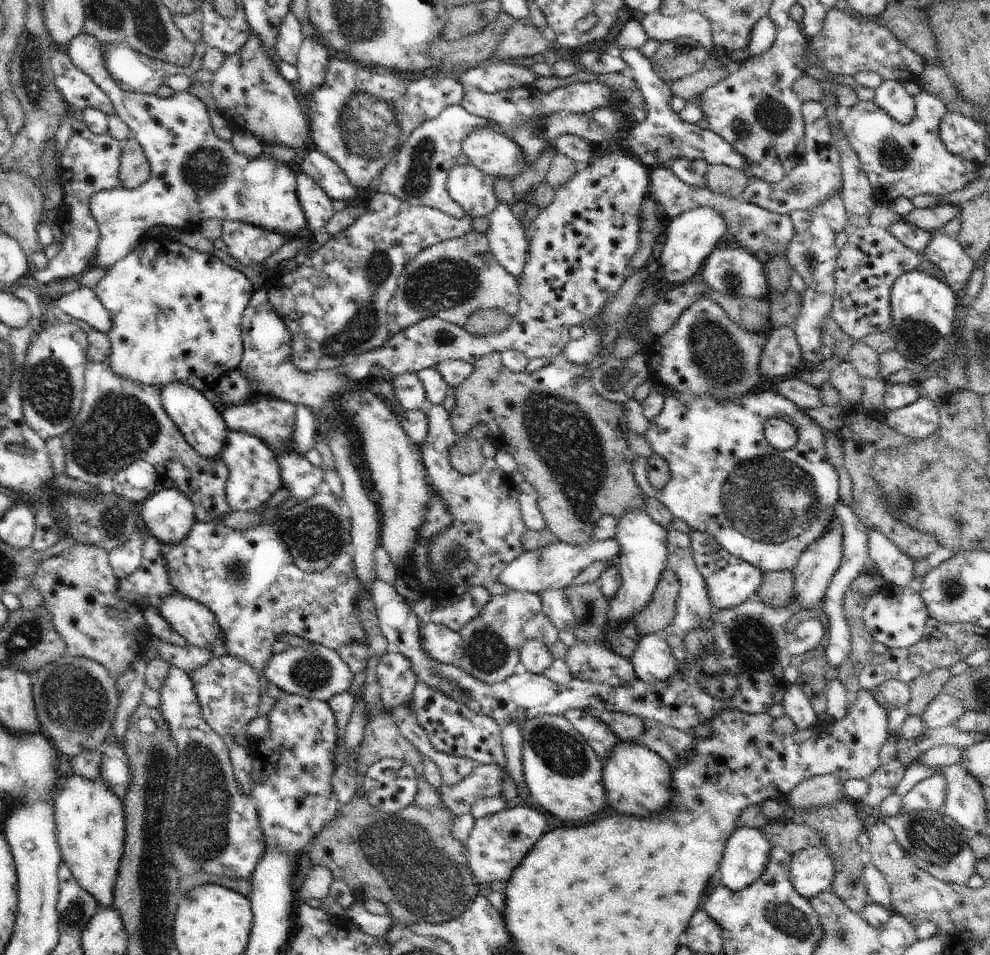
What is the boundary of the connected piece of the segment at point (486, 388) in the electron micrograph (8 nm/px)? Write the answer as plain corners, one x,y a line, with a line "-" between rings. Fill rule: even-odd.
492,352
483,355
482,358
478,358
474,362
474,370
459,386
453,389
454,400
456,405
451,411
450,421
454,430
456,430
456,436
466,436
472,428
478,424
486,424
489,430
489,437
493,440
495,445
509,453
516,460
518,464
517,470
520,471
526,481
528,481
536,489
538,493
538,508
544,515
546,526
551,530
557,540
563,543
572,544
572,546
580,546
580,544
586,544
593,540
592,532
596,526
596,522
604,515
612,515
617,518
624,516
626,513
644,511
644,492
640,490
640,486
636,484
634,479
634,458
636,455
632,452
628,445
628,433
630,432
628,426
626,426
627,418
624,416
624,404
614,403
604,398
601,398
594,390
592,382
590,382
590,376
592,376
592,370
588,368
587,364
572,364
564,358
564,354
560,353
550,360
549,364
546,364
544,368
528,373
526,371
514,373
510,371
501,362
502,353

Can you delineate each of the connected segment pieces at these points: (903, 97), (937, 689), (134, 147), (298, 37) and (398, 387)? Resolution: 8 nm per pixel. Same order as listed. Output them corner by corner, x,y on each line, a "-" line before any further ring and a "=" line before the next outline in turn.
894,80
884,81
878,86
873,102
899,124
908,124
915,116
914,97
906,92
902,83
=
940,668
930,672
930,674
916,678
908,685
911,691
911,698
906,706
908,715
922,715
930,706
930,702
943,691
946,682
950,680
951,675
948,668
=
136,138
123,144
118,180
125,189
136,189
150,179
151,168
=
290,11
280,24
276,44
274,44
278,60
285,61
290,65
296,65
302,42
301,24
298,18
=
406,372
394,377
395,398
405,411
422,410
429,407
426,390
418,378
418,373

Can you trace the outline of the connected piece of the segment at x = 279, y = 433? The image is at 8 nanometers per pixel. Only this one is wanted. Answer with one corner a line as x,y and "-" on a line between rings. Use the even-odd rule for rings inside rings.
260,396
255,400
227,406
222,413
230,431
248,433
250,436
263,440
268,448
271,448
280,465
283,487
290,490
290,496
300,498
300,502
302,502
317,492
317,488
323,480
323,470
320,467
315,467
303,454
293,449
296,411
296,405
284,399

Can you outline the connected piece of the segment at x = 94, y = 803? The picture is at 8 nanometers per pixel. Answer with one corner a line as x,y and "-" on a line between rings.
75,773
61,781
54,803
56,836
62,860
77,883
96,898
100,910
113,906
123,859
126,823
123,802
100,779
89,781

